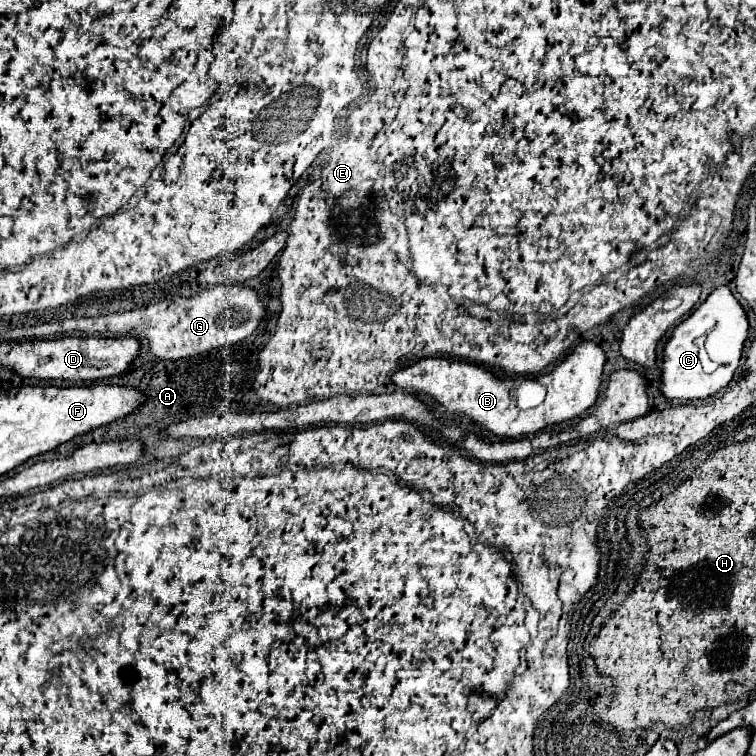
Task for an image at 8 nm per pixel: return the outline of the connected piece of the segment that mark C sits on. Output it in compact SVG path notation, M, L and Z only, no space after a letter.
M729 286L715 288L707 300L675 328L673 336L665 344L661 368L661 390L665 398L699 400L725 388L739 366L745 342L749 338L749 328L749 318L731 294Z

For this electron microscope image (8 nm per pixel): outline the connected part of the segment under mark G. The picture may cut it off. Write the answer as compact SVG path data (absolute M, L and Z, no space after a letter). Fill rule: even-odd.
M211 286L191 298L159 302L135 312L113 314L113 336L135 336L149 342L149 352L157 360L179 360L247 338L263 318L265 308L259 296L247 286Z

